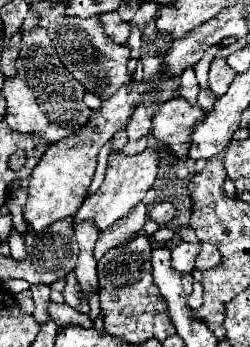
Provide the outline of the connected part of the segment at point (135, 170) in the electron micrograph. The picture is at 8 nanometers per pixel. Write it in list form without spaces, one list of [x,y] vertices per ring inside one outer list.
[[[145,148],[141,154],[135,154],[135,156],[111,154],[101,188],[95,194],[89,194],[85,198],[83,206],[73,216],[73,226],[79,222],[85,222],[85,220],[91,220],[99,232],[107,230],[115,220],[127,216],[127,212],[143,200],[145,192],[153,186],[153,182],[157,178],[157,168],[159,168],[159,150],[155,150],[155,148]]]

